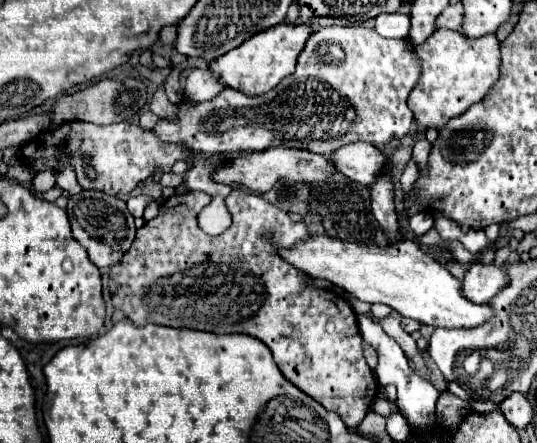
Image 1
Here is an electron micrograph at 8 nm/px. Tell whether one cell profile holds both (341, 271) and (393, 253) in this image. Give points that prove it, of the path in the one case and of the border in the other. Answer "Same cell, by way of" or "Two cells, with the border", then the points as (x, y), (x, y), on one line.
Same cell, by way of (368, 260)

